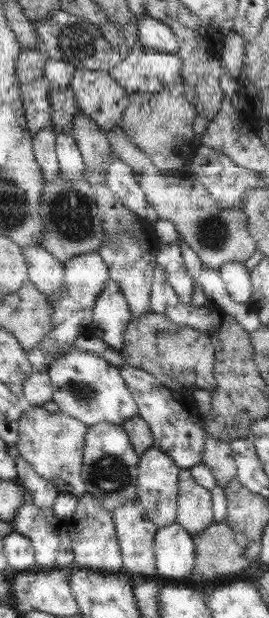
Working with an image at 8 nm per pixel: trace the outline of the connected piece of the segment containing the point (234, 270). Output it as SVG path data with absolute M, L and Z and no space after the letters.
M226 262L218 268L218 271L231 299L237 303L247 304L253 294L253 284L250 271L247 270L244 263Z

